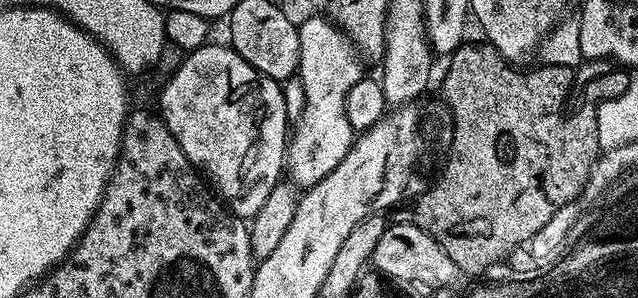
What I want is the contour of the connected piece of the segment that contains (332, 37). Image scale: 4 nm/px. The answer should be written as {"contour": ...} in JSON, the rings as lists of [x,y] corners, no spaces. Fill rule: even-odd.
{"contour":[[[328,16],[309,17],[297,25],[299,31],[299,67],[296,76],[303,83],[303,115],[292,126],[285,151],[285,169],[290,182],[298,187],[318,185],[351,151],[355,130],[347,123],[347,91],[363,76],[363,58],[353,41],[338,29]]]}

